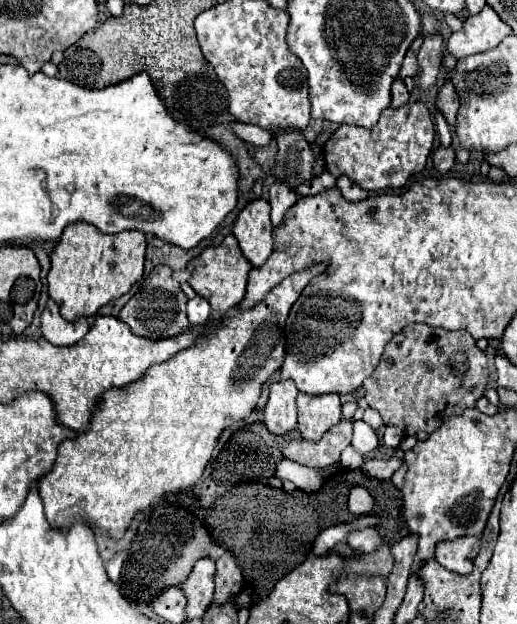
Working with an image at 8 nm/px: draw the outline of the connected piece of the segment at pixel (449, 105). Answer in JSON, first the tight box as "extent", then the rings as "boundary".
{"extent":[437,82,459,126],"boundary":[[[445,82],[439,90],[439,96],[437,96],[437,108],[439,112],[445,116],[445,120],[449,122],[449,126],[455,124],[455,118],[457,118],[457,106],[459,106],[459,98],[457,98],[457,92],[453,88],[451,82]]]}

